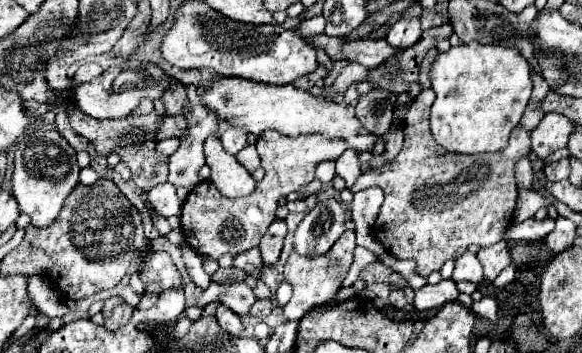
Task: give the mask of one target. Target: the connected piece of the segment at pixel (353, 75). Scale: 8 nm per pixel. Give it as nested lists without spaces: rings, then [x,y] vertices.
[[[349,62],[349,64],[343,68],[343,72],[339,74],[339,78],[333,82],[333,86],[331,86],[325,94],[321,94],[321,98],[325,98],[325,100],[331,102],[335,94],[343,94],[351,84],[355,84],[355,82],[365,82],[365,80],[367,80],[367,74],[369,74],[369,70],[367,70],[365,66]]]

